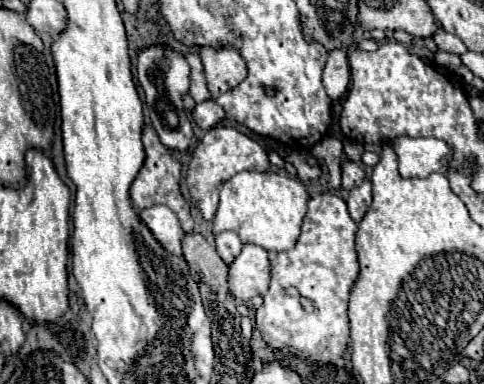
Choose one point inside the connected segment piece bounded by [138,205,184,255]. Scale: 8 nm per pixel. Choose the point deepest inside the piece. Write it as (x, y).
(161, 220)

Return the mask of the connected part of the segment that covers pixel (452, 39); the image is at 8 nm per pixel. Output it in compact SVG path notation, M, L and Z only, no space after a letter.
M438 29L432 39L434 39L434 43L438 45L438 49L442 49L442 51L456 53L456 55L460 55L460 53L466 51L466 45L464 45L456 35L452 35L452 33L444 31L444 29Z

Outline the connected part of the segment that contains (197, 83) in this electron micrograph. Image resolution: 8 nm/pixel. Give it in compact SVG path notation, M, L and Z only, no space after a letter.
M186 53L186 59L192 67L190 71L190 95L192 99L198 103L198 101L210 101L210 91L206 87L206 79L204 79L204 69L202 69L202 61L196 53Z

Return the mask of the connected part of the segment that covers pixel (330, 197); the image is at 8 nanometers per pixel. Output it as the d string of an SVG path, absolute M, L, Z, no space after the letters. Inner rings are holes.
M322 193L308 201L308 213L296 247L282 253L270 253L272 279L262 307L256 309L256 327L272 349L284 349L296 357L314 363L332 363L348 345L350 319L348 295L358 277L354 233L358 225L346 209L346 201L336 193ZM296 287L296 297L286 297L284 289ZM300 297L312 299L314 309L304 311Z

